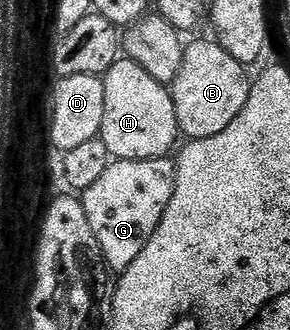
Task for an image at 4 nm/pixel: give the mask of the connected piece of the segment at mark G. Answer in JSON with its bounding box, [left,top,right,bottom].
[82,158,176,273]

